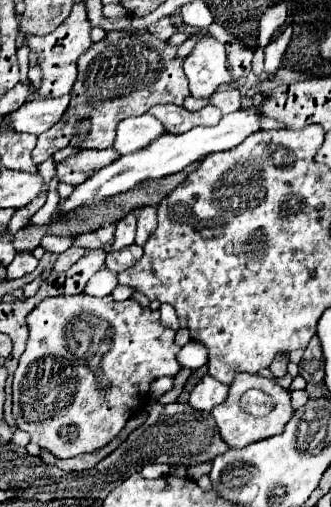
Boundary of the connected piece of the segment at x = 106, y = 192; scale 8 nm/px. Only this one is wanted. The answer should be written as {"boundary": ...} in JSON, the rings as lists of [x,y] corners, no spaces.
{"boundary":[[[237,110],[233,114],[227,114],[221,118],[221,122],[217,126],[211,126],[211,128],[205,128],[205,126],[195,126],[191,128],[189,132],[185,134],[161,134],[155,142],[151,142],[151,146],[145,146],[143,150],[137,150],[137,152],[131,152],[127,156],[121,156],[117,158],[115,162],[111,162],[109,166],[97,170],[91,178],[87,178],[87,182],[81,182],[73,188],[71,196],[69,198],[63,198],[53,214],[53,218],[57,218],[59,214],[67,214],[69,210],[75,210],[77,206],[83,206],[83,204],[95,204],[95,202],[101,202],[101,200],[107,200],[115,194],[121,194],[121,192],[127,192],[131,190],[133,186],[137,186],[139,182],[143,180],[151,180],[151,178],[163,178],[163,176],[169,176],[169,174],[177,174],[181,172],[185,166],[193,164],[195,160],[201,160],[205,158],[207,154],[213,154],[213,152],[221,152],[221,150],[231,150],[235,146],[239,146],[249,134],[257,132],[259,130],[259,118],[261,118],[261,112],[259,110]]]}

